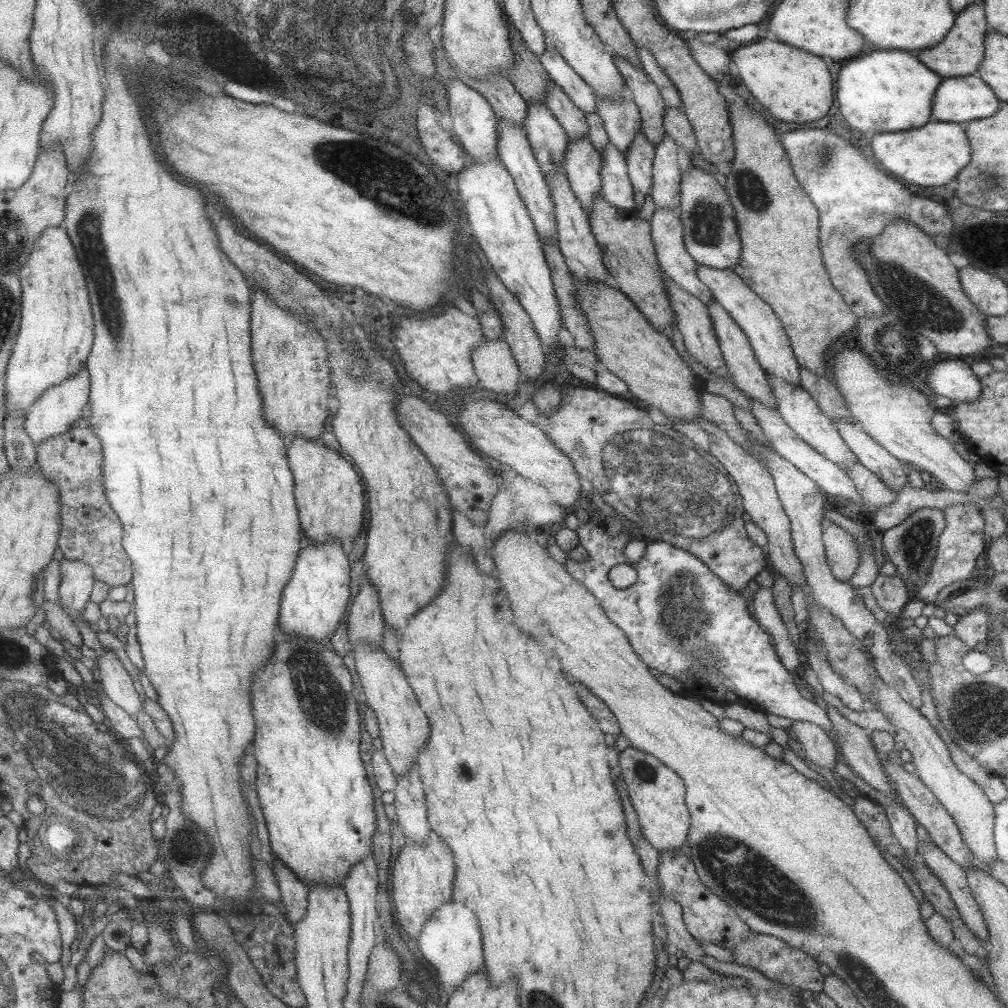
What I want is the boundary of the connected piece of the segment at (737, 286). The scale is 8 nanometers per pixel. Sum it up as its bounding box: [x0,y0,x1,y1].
[695,263,800,385]

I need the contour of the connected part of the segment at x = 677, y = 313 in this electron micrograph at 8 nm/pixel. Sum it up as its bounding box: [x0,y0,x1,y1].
[661,274,728,380]

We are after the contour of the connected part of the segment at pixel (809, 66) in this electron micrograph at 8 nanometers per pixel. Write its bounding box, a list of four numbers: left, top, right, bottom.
[733,40,833,122]

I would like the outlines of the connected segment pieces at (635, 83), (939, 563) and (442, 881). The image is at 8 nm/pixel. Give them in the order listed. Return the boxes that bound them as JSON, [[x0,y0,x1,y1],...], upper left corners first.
[[612,54,665,146],[912,502,987,604],[389,835,454,940]]

